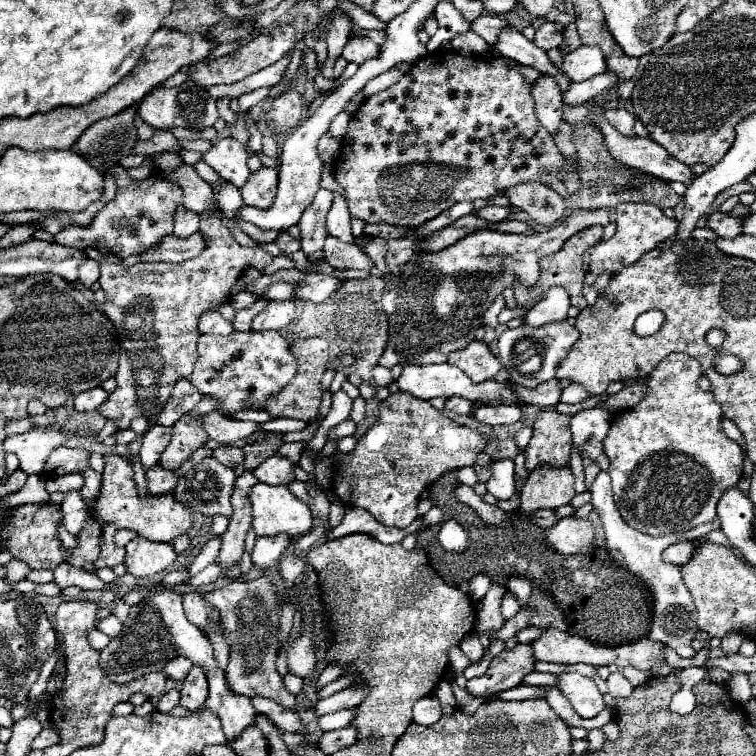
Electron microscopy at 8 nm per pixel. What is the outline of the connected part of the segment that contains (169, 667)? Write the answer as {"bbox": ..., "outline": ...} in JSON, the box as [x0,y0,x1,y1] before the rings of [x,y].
{"bbox":[162,657,192,681],"outline":[[[174,657],[170,663],[166,663],[166,665],[164,665],[162,673],[164,673],[168,679],[184,681],[184,679],[186,679],[186,675],[190,673],[190,669],[192,669],[190,659],[186,659],[186,657]]]}

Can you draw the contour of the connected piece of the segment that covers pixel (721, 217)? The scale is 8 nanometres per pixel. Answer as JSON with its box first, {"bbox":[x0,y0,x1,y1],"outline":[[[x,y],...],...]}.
{"bbox":[706,213,742,237],"outline":[[[712,213],[706,223],[708,229],[716,231],[720,237],[738,237],[742,235],[742,219],[734,219],[730,213]]]}

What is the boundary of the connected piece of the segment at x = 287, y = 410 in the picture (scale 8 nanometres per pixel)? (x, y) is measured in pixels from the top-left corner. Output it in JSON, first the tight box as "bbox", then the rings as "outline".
{"bbox":[266,337,328,423],"outline":[[[314,337],[314,339],[296,341],[290,347],[298,359],[296,379],[288,387],[284,387],[284,391],[280,391],[280,395],[276,395],[274,399],[270,399],[266,403],[266,411],[272,417],[292,417],[292,419],[302,419],[302,421],[310,423],[310,421],[314,421],[314,417],[318,415],[318,409],[320,409],[320,399],[322,399],[320,379],[322,379],[322,375],[326,371],[326,363],[328,363],[328,341]]]}

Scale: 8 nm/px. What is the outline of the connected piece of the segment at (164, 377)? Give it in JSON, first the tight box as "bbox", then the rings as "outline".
{"bbox":[98,213,274,431],"outline":[[[202,213],[200,215],[200,233],[208,239],[206,249],[184,263],[138,263],[130,269],[100,261],[100,285],[106,291],[104,301],[104,313],[110,317],[110,321],[116,325],[118,337],[120,337],[120,367],[116,373],[118,389],[110,393],[108,401],[98,409],[108,421],[114,421],[120,431],[130,429],[130,421],[134,417],[152,417],[158,415],[166,401],[172,395],[174,383],[178,379],[190,377],[190,371],[198,359],[196,343],[200,337],[198,321],[200,315],[206,311],[218,311],[218,307],[226,301],[230,301],[230,289],[232,285],[244,275],[248,267],[264,269],[274,259],[270,253],[266,253],[260,247],[242,247],[236,243],[236,239],[230,235],[230,231],[222,225],[222,221],[214,213]]]}

